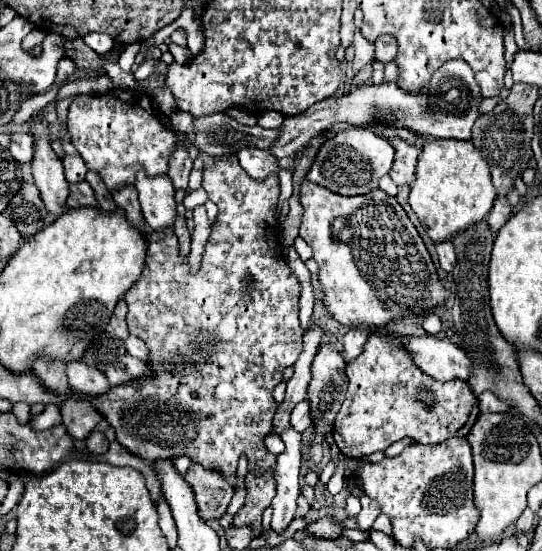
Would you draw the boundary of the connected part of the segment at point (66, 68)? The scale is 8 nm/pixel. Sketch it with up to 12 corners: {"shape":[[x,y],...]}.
{"shape":[[69,57],[57,65],[56,83],[64,82],[77,69]]}

